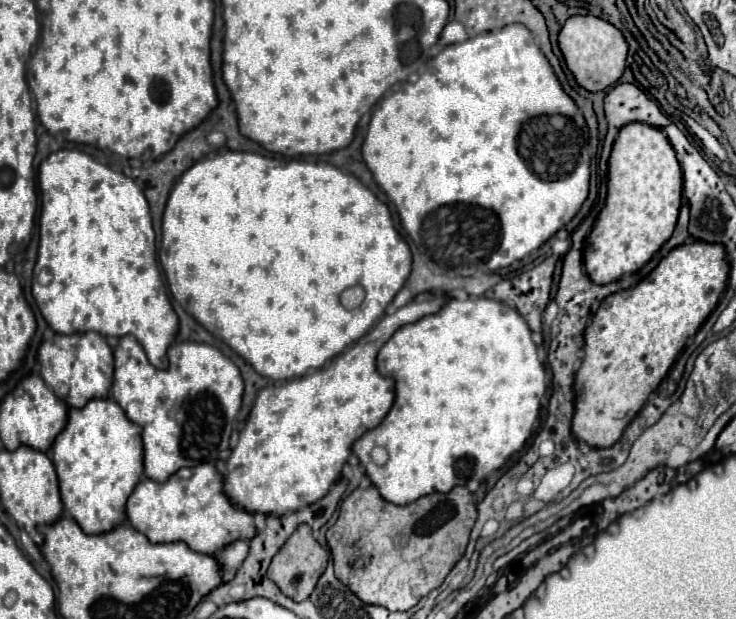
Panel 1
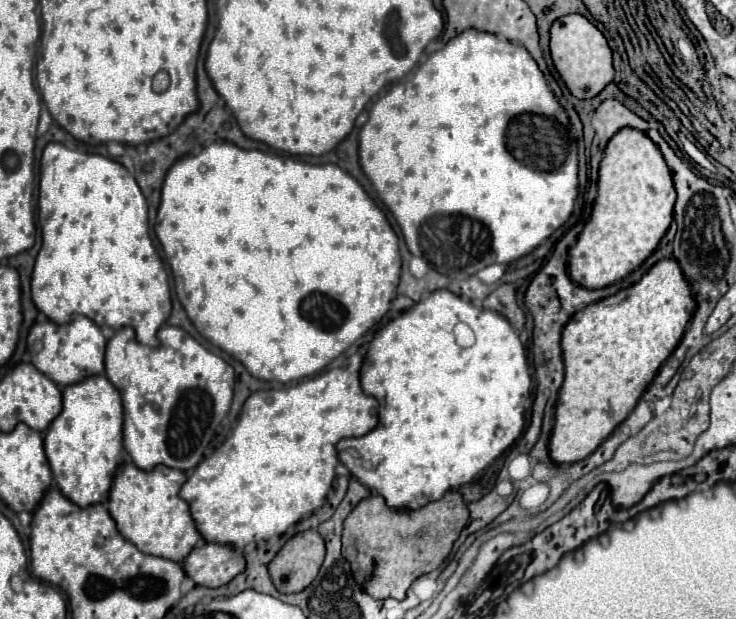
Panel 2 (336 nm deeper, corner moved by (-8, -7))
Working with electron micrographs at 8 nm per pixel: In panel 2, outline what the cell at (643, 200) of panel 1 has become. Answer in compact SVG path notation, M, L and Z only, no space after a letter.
M632 128L612 136L598 172L598 196L590 220L568 252L568 272L582 288L604 288L628 276L658 246L672 222L676 190L658 146Z

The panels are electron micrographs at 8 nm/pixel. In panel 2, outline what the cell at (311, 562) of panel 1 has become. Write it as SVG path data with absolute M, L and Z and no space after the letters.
M304 530L290 538L268 564L274 586L282 594L304 590L318 574L324 560L324 540L316 530Z

